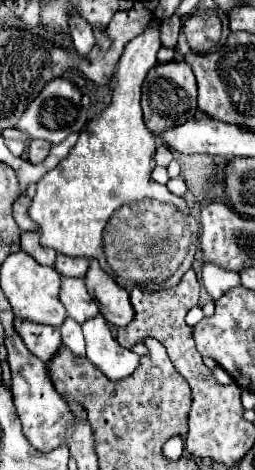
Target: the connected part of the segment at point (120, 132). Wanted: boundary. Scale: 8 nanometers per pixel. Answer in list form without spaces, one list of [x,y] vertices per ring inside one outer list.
[[[147,28],[125,46],[115,72],[117,86],[113,88],[111,104],[85,126],[69,156],[63,158],[37,182],[37,194],[29,206],[29,216],[41,228],[43,246],[55,248],[65,256],[97,258],[101,262],[101,268],[115,278],[117,274],[107,264],[103,252],[103,230],[109,218],[117,210],[121,210],[123,204],[149,198],[165,204],[175,204],[181,212],[189,212],[183,198],[171,194],[167,186],[161,186],[151,178],[157,144],[155,136],[143,124],[139,100],[141,84],[149,68],[157,64],[155,56],[159,48],[159,28]]]

